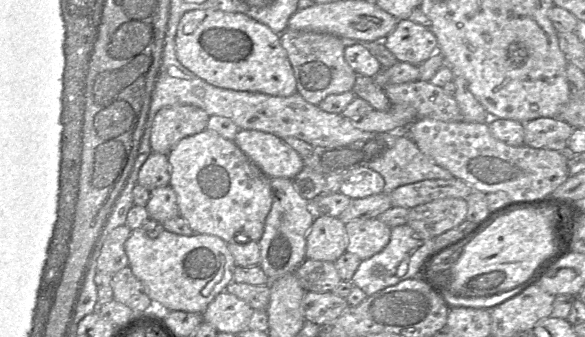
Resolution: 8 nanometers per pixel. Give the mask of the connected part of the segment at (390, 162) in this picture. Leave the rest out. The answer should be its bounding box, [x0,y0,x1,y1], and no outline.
[368,133,452,191]

